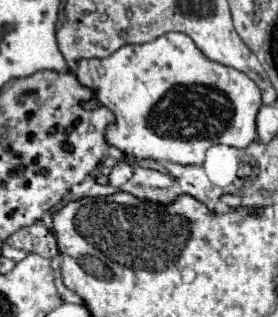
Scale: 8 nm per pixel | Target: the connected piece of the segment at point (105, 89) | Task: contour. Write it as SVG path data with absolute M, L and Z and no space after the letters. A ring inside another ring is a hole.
M168 32L152 42L146 42L146 44L126 44L122 48L118 48L112 56L108 58L92 58L92 60L78 60L76 62L76 78L82 86L90 88L94 92L94 96L88 100L88 102L82 102L82 106L88 110L88 108L98 108L98 106L106 106L114 112L114 122L106 126L106 142L134 158L140 158L140 160L168 160L168 162L176 162L176 164L196 164L200 166L204 162L204 152L214 146L214 144L226 144L226 146L234 146L234 148L246 148L250 142L256 140L256 114L258 114L258 108L262 106L260 102L260 90L258 86L254 84L254 80L250 76L246 76L244 72L236 70L236 68L230 68L230 66L224 66L224 64L218 64L214 60L208 60L204 56L204 52L192 42L190 36L182 34L182 32Z

